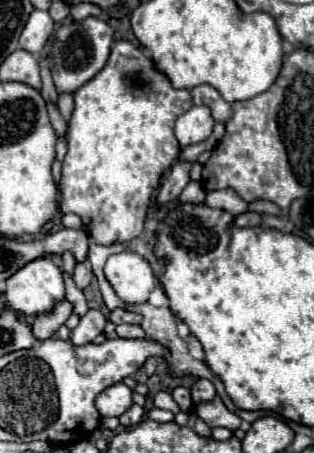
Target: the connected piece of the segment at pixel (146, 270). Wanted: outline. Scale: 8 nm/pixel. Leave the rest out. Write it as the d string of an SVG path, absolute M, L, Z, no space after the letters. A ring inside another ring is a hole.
M132 251L110 255L104 273L118 297L128 305L148 301L148 295L156 285L150 263Z

